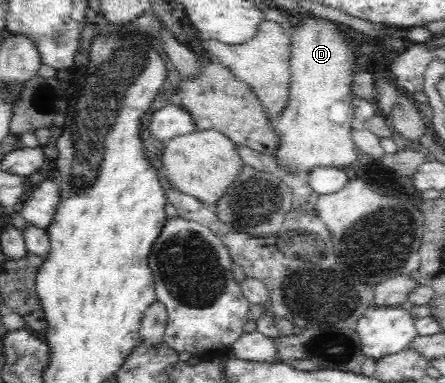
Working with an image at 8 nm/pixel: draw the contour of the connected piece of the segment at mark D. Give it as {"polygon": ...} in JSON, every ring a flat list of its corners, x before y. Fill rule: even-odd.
{"polygon":[[304,20,290,35,288,97,273,126,276,147,268,154,280,168,280,175,308,178,317,169,347,168,358,154,350,135,355,123,349,88,350,74,357,70,357,54,350,49,344,34,327,20]]}

